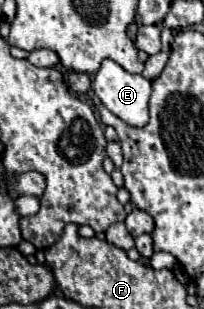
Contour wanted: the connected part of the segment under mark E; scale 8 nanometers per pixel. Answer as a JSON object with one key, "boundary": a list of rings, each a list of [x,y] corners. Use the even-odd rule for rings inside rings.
{"boundary":[[[104,59],[100,71],[94,75],[92,91],[100,97],[108,111],[132,127],[148,123],[150,81],[142,75],[132,75],[112,59]]]}

